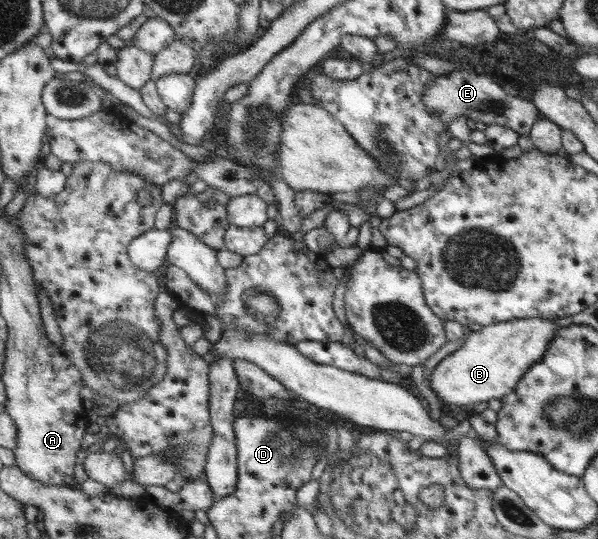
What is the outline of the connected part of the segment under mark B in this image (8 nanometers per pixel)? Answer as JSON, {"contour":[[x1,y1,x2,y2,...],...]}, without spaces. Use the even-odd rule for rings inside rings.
{"contour":[[541,317,515,319,482,326,477,332,470,332,465,336,466,339,460,348,439,361,439,365,433,368,429,377,426,377,426,384,437,400,447,405,470,407,475,403,488,402,491,399,500,400,509,391,513,391,519,377,539,361,557,331,559,331,559,326,555,325,552,320]]}

